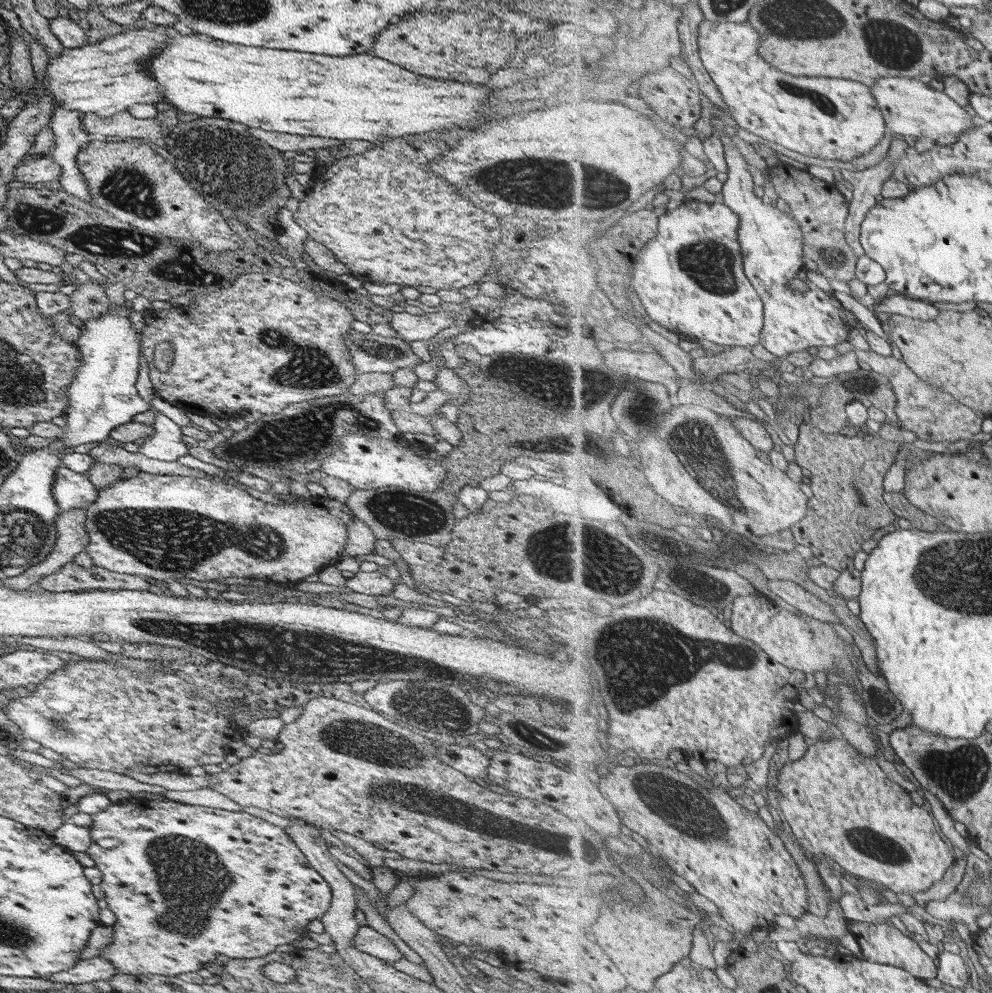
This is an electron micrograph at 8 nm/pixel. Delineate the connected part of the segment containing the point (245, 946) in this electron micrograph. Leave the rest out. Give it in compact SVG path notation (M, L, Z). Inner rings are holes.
M143 798L140 801L130 801L126 805L119 803L110 804L103 811L93 813L89 830L89 847L85 854L95 863L95 868L101 874L100 888L103 890L103 900L107 908L113 912L115 922L112 924L113 936L111 943L101 949L97 957L104 958L113 964L123 975L158 974L175 977L181 972L196 972L203 968L207 961L213 961L217 956L227 958L257 958L273 952L279 944L291 944L299 941L307 933L308 922L321 918L328 909L331 898L329 885L309 867L305 854L303 854L292 838L277 826L263 822L249 814L217 810L205 806L191 806L174 801L153 801ZM114 838L119 841L119 846L101 848L97 846L97 839Z

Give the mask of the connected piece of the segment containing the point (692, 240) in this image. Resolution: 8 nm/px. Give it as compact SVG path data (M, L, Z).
M684 199L676 209L660 216L657 236L643 244L633 258L633 286L649 316L679 336L691 336L721 345L753 347L761 344L765 325L765 303L744 271L740 247L740 216L725 203L702 203Z

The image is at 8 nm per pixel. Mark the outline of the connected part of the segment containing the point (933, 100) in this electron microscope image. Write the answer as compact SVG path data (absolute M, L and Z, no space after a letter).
M884 76L871 88L884 114L887 128L891 129L896 137L913 139L918 136L928 136L937 140L941 136L952 134L959 141L964 132L974 128L975 118L966 108L945 94L944 90L936 90L915 78Z

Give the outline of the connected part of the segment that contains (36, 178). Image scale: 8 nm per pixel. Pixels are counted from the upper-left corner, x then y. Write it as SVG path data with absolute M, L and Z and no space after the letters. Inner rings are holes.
M47 156L23 159L15 166L13 175L17 185L25 183L28 186L41 186L60 176L61 167Z

